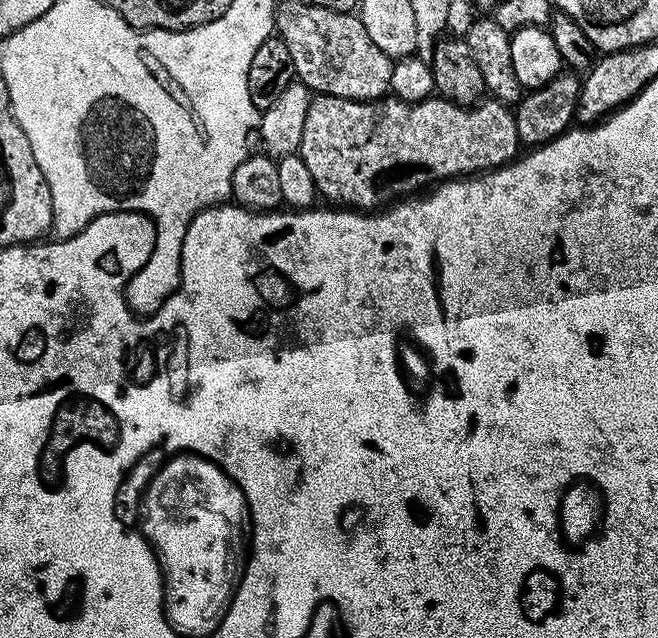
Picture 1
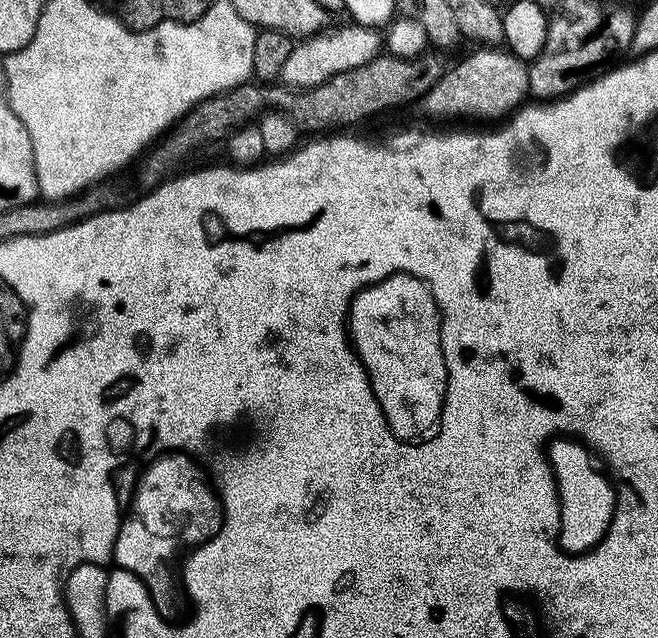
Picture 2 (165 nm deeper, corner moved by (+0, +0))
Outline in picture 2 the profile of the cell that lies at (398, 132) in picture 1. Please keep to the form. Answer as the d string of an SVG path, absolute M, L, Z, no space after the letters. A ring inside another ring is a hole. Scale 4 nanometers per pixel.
M480 46L469 56L464 56L456 65L449 67L444 76L433 88L424 95L422 107L428 116L440 120L436 122L448 122L451 116L469 116L469 121L488 120L484 122L500 122L512 115L517 108L521 107L529 99L528 83L530 74L528 73L529 61L509 52L504 46Z

